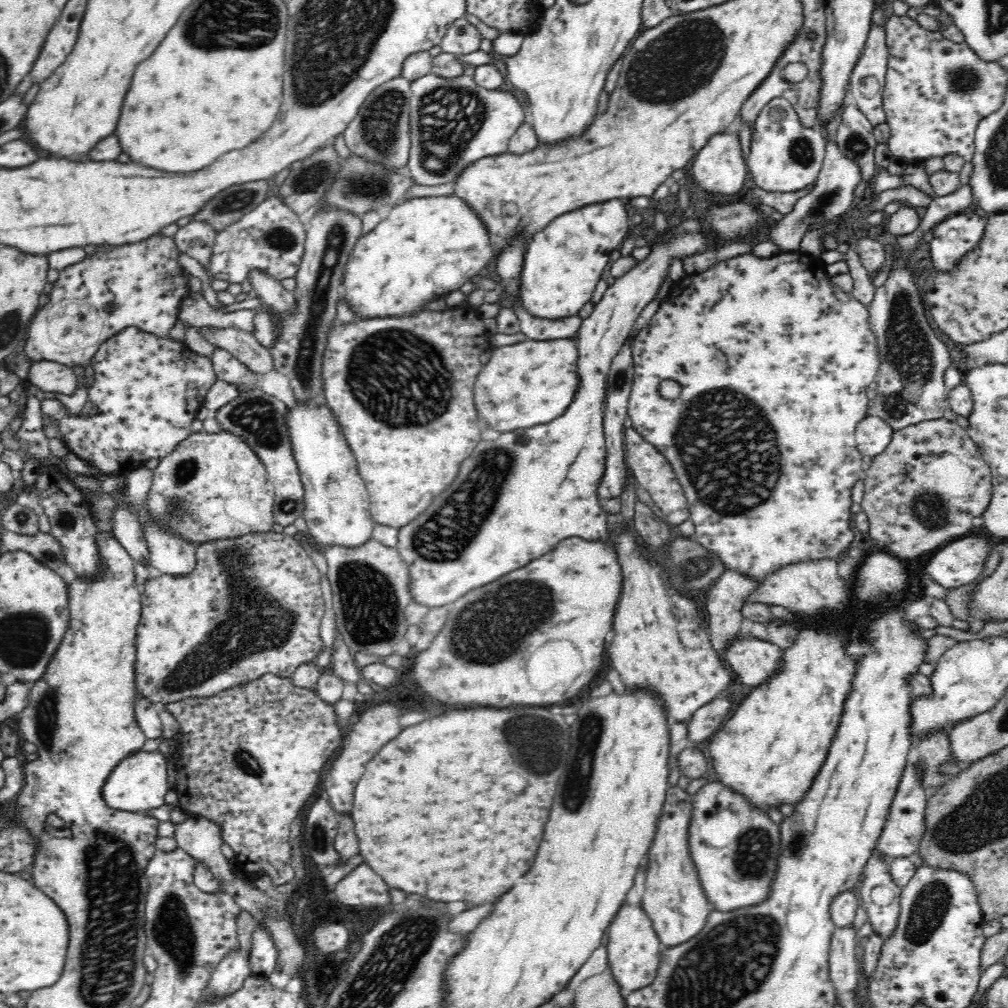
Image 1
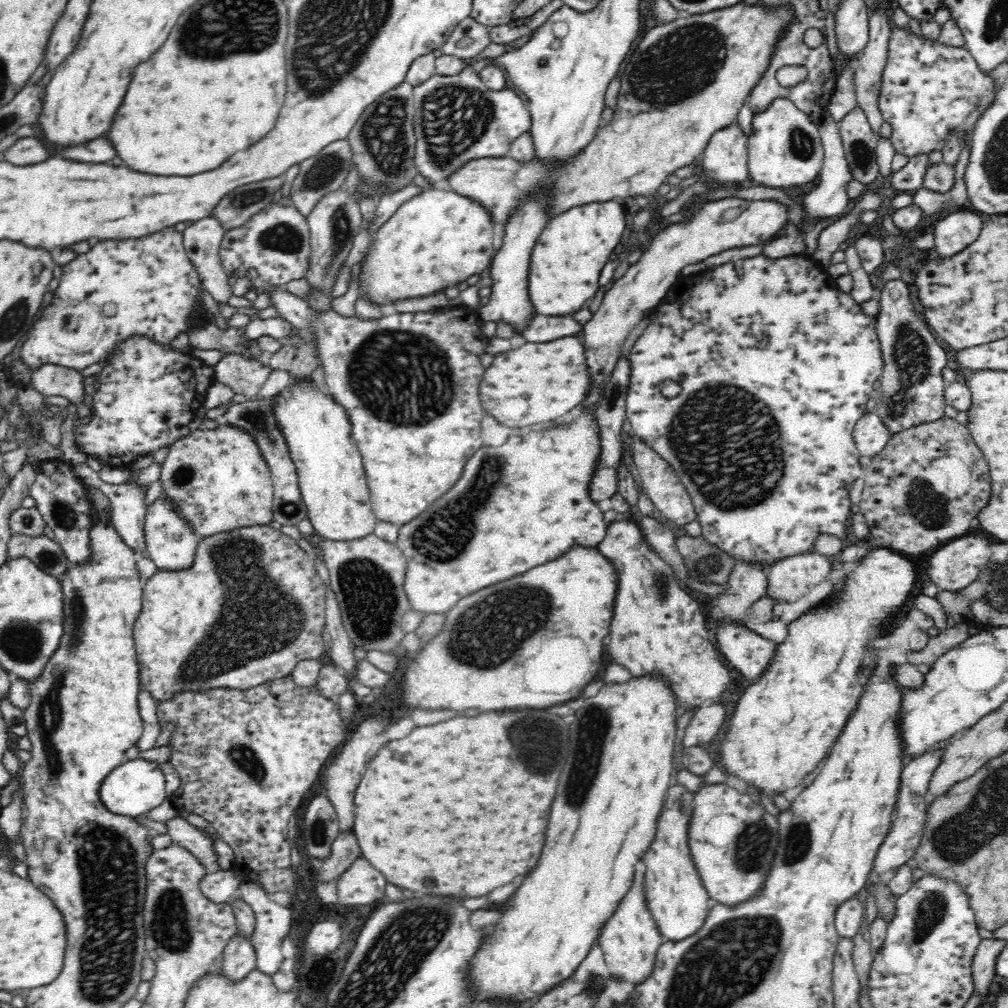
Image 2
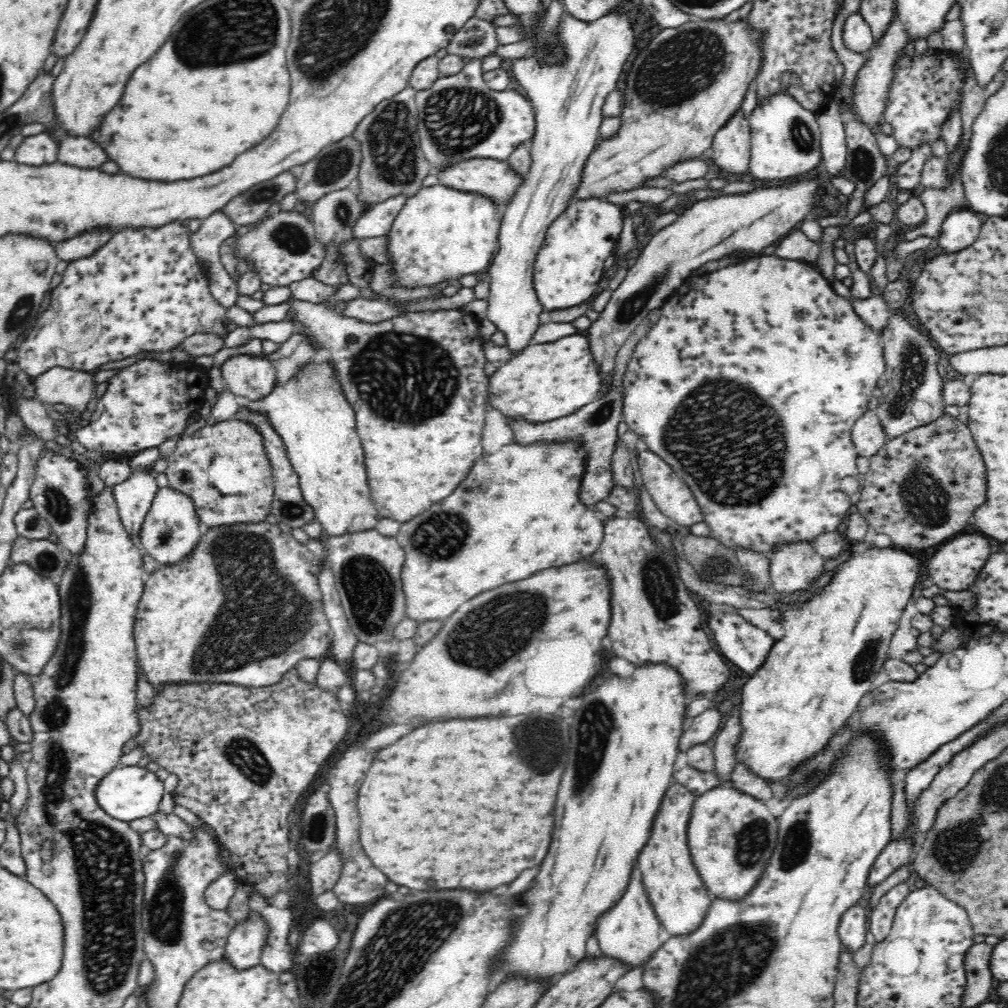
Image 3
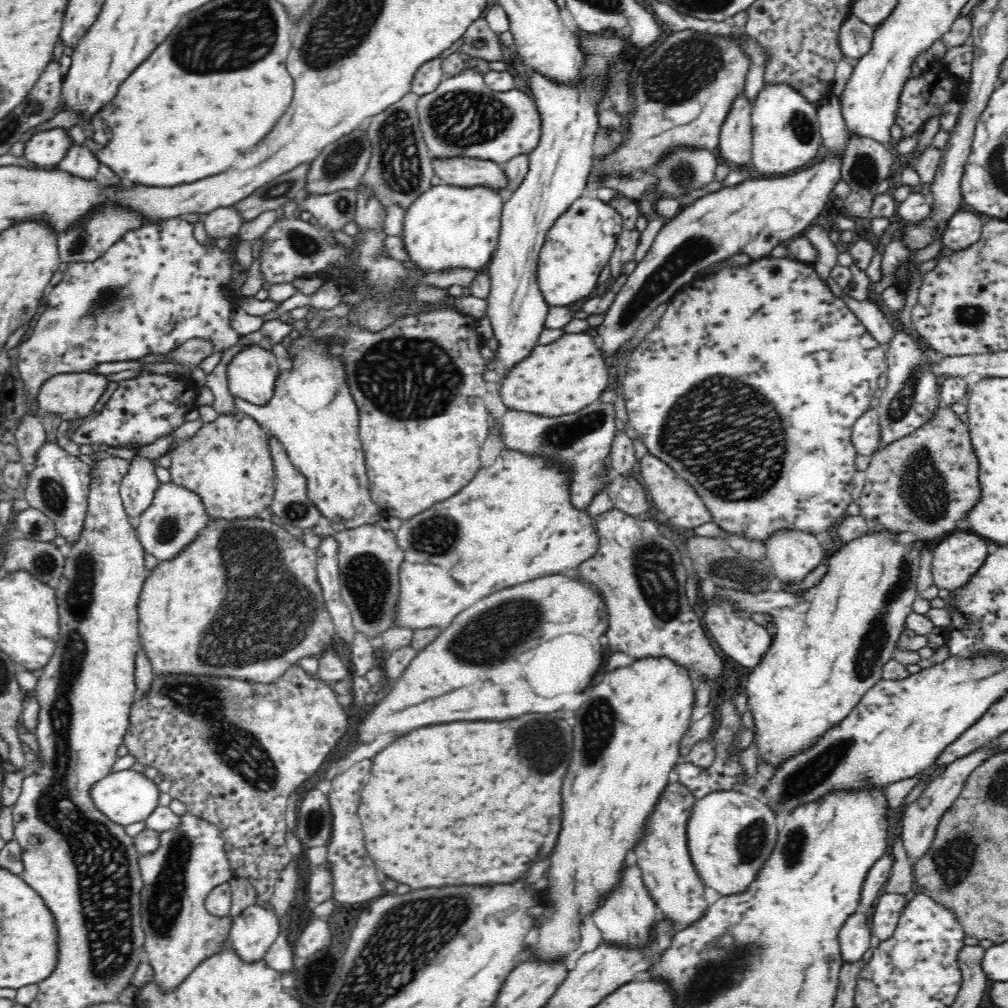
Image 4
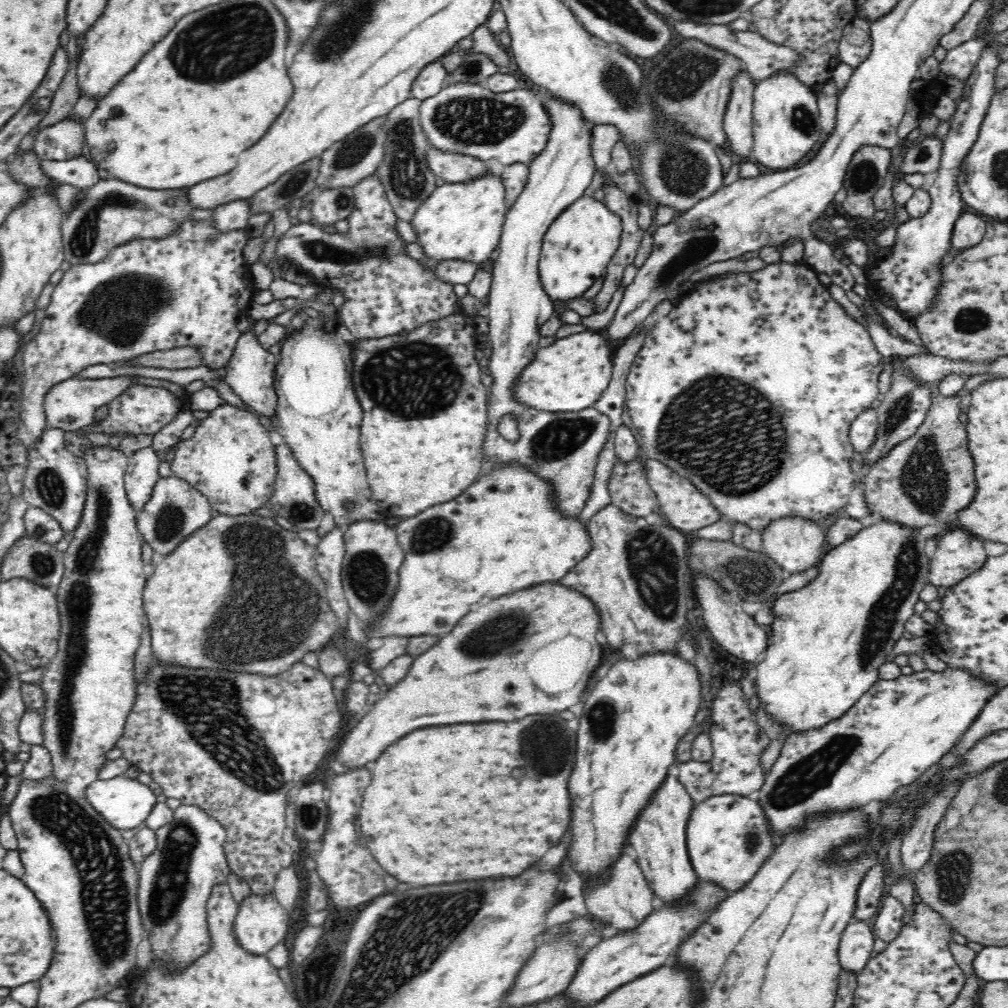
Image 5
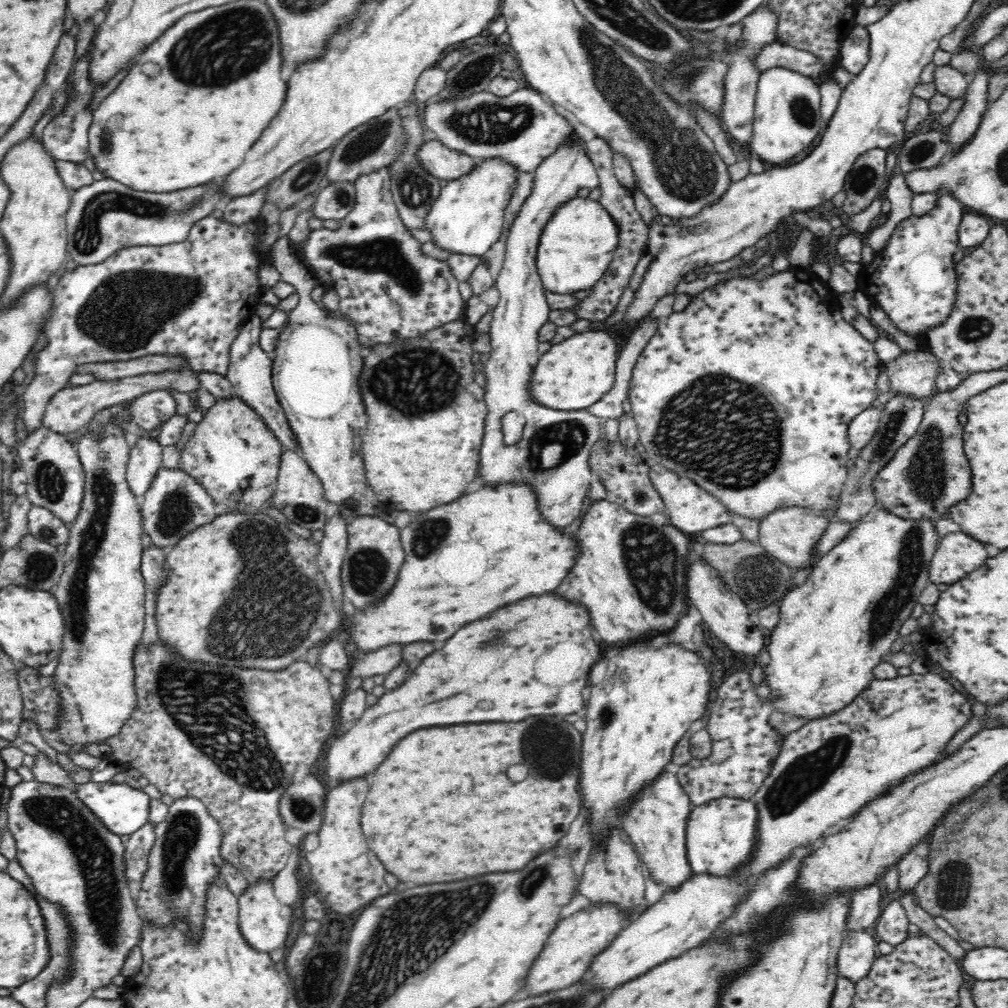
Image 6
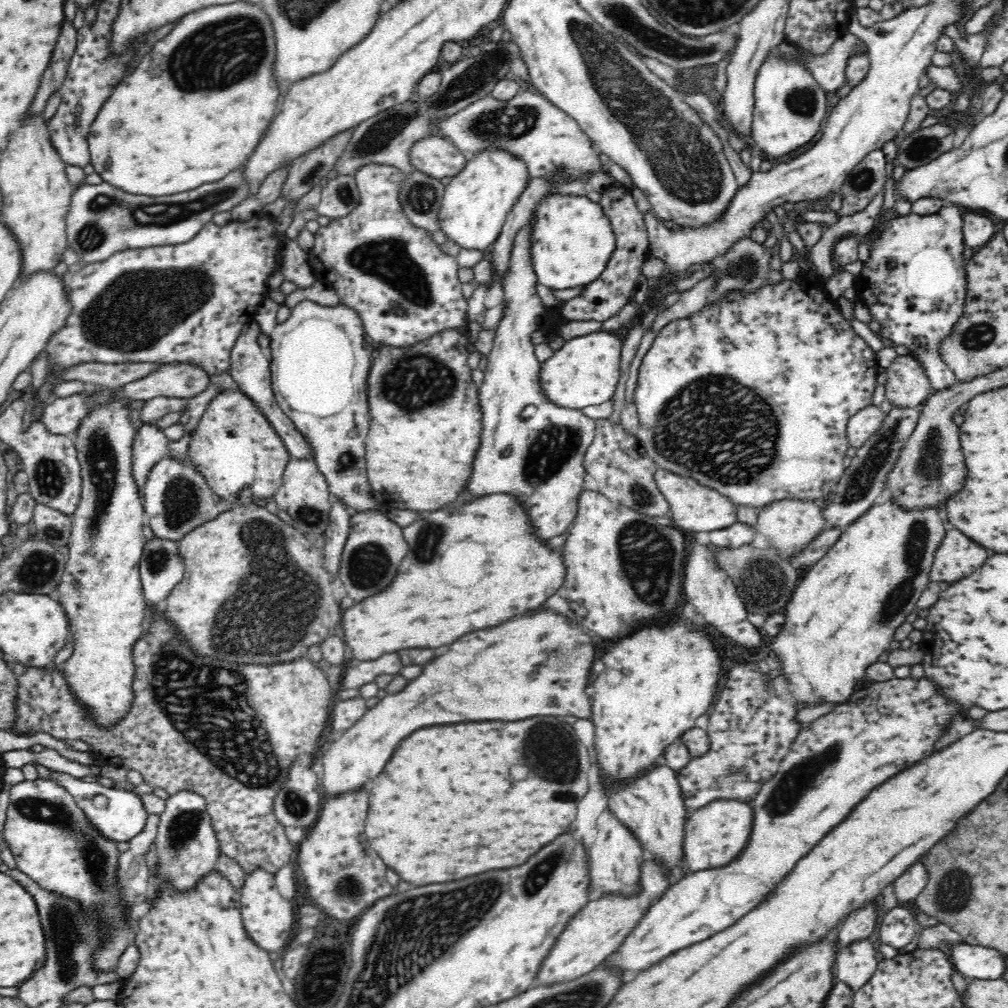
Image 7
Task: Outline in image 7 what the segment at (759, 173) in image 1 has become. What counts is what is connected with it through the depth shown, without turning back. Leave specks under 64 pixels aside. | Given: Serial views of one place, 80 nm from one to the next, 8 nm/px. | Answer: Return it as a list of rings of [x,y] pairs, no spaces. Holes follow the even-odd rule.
[[[780,42],[774,47],[754,80],[755,108],[751,135],[747,137],[753,152],[760,152],[766,164],[783,164],[802,156],[819,140],[823,123],[829,115],[828,93],[807,68],[807,62],[818,54],[796,44]]]

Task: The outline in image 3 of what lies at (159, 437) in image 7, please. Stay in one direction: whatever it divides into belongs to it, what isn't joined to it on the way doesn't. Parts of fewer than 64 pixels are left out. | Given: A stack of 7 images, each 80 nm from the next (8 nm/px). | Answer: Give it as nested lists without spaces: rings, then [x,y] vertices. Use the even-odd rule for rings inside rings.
[[[139,467],[132,470],[128,479],[112,486],[110,490],[112,490],[112,498],[116,503],[116,510],[122,528],[124,528],[132,542],[140,545],[140,530],[142,530],[142,524],[144,524],[147,512],[158,490],[155,478],[149,473],[147,467]]]

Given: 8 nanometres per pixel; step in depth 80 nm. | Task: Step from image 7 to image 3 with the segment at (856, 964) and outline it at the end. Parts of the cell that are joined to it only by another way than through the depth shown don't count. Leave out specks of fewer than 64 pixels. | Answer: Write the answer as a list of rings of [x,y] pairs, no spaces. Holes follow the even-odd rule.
[[[858,902],[846,909],[840,917],[837,933],[841,944],[846,945],[852,954],[858,952],[864,945],[866,930],[866,915],[864,908]]]

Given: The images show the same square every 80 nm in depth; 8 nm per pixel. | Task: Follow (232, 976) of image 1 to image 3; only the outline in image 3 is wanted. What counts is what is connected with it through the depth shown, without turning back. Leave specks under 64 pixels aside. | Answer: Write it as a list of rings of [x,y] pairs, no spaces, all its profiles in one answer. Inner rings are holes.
[[[252,911],[248,922],[237,922],[236,928],[230,932],[225,946],[225,961],[237,972],[258,966],[264,941],[265,924]]]

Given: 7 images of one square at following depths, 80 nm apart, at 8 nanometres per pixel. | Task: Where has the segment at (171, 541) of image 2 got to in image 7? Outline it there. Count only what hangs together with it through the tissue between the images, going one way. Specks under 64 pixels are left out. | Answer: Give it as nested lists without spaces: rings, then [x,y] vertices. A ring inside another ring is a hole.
[[[187,453],[183,458],[166,454],[158,460],[148,472],[141,494],[146,523],[152,527],[158,539],[179,541],[197,526],[214,520],[220,514],[216,507],[216,496],[201,472],[190,463]]]

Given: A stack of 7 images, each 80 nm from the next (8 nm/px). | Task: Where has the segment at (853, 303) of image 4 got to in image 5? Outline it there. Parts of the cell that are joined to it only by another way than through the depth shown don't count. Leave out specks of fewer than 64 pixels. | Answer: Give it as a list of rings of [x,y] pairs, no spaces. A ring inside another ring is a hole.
[[[865,316],[868,322],[867,328],[871,334],[871,339],[874,340],[878,353],[888,358],[892,358],[894,361],[896,357],[908,357],[912,354],[918,354],[920,352],[927,352],[926,347],[918,347],[913,343],[907,343],[900,337],[894,337],[891,331],[878,322],[872,322],[870,316]]]

